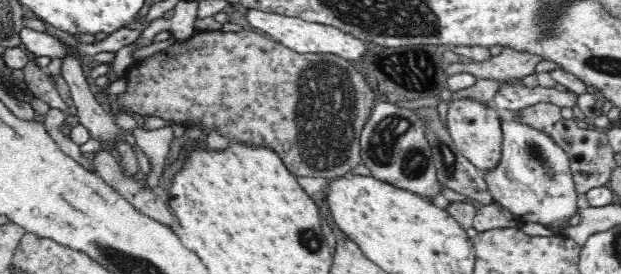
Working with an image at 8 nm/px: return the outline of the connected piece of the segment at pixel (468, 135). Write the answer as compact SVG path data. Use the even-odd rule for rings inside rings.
M454 99L449 104L447 125L455 147L480 172L491 171L500 162L502 156L503 136L500 117L489 107L469 99Z

